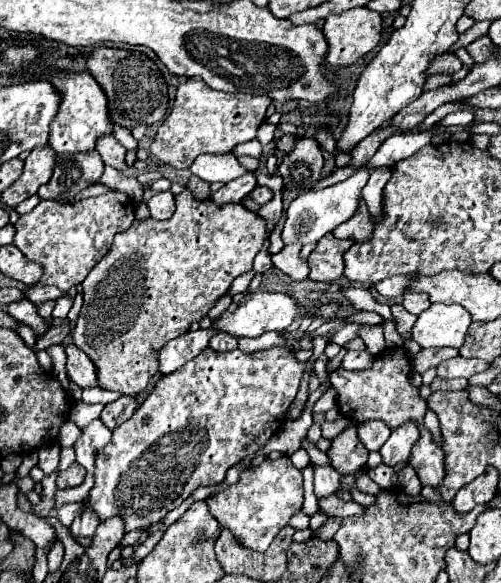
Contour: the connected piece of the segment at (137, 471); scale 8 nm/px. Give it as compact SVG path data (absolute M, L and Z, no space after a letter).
M206 347L200 355L196 355L194 359L190 359L188 363L184 363L180 369L176 369L174 373L170 375L162 375L158 379L158 383L154 385L152 393L146 397L146 401L136 409L136 413L126 421L122 423L120 427L114 429L112 433L112 441L106 445L106 449L102 449L102 455L98 455L98 469L96 469L96 483L88 495L88 503L90 507L98 513L98 517L104 521L108 517L114 517L114 515L120 515L124 521L126 521L126 533L128 531L134 531L134 529L148 529L152 523L156 523L158 519L162 519L162 515L170 513L172 509L176 509L196 487L200 485L218 485L226 471L240 463L244 457L250 457L250 455L256 455L264 445L266 441L284 425L284 415L288 413L288 407L292 405L292 401L296 399L298 391L300 391L300 381L308 369L308 365L312 363L314 359L308 359L308 361L298 361L294 357L294 353L290 352L284 347L274 347L274 349L264 349L264 351L258 351L258 353L242 353L240 349L234 349L234 351L228 351L228 353L218 353L210 347Z

